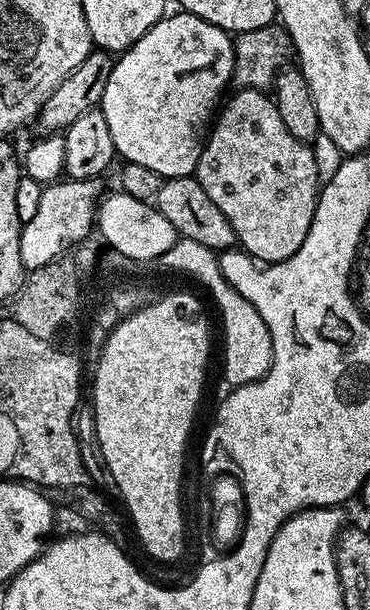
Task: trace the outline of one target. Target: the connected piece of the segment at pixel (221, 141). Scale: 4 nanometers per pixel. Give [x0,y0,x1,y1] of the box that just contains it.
[193,88,321,264]

